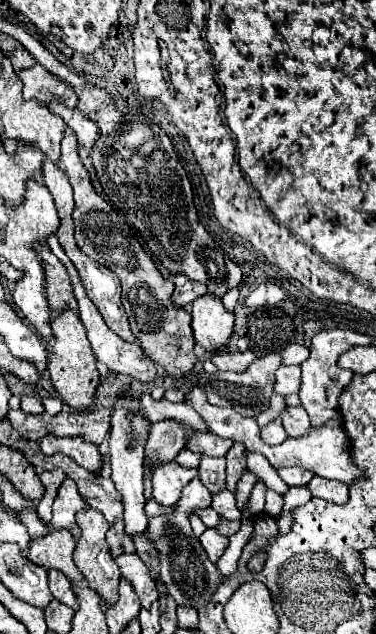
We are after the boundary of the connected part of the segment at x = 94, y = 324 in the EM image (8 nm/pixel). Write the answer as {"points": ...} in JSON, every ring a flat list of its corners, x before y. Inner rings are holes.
{"points":[[50,235,50,237,48,237,48,245,50,245,52,253,60,259,60,263,62,263,62,265,66,267,66,271,68,271,68,277,70,277,70,283,72,283,72,291,74,291,74,297,76,297,76,301,78,301,78,313,80,313,80,319,82,319,82,323,84,323,84,327,86,327,86,335,88,335,88,341,90,341,90,345,92,345,92,351,94,351,96,359,100,359,102,363,106,363,106,367,108,367,110,371,130,375,130,377,134,377,134,379,138,379,138,381,144,381,144,383,154,381,154,377,156,377,156,367,154,367,154,363,144,355,144,351,142,351,142,347,140,347,138,341,128,343,128,341,120,339,120,337,104,323,100,311,96,309,96,305,94,305,94,303,88,299,88,295,86,295,86,291,84,291,84,287,82,287,82,279,80,279,74,263,66,257,62,245,58,243,58,237,56,237,56,235]]}

